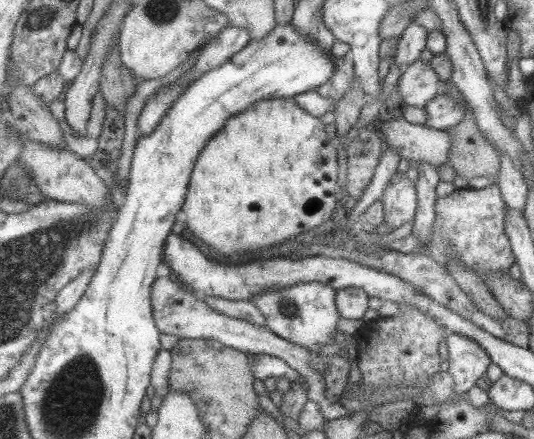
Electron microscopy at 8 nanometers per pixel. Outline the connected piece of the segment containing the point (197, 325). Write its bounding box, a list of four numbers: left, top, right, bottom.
[152,277,347,422]

